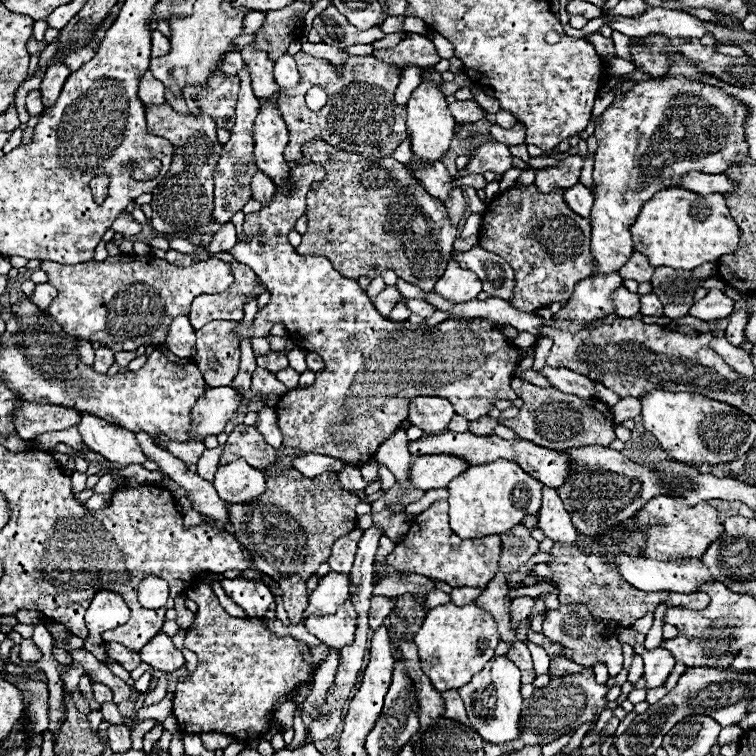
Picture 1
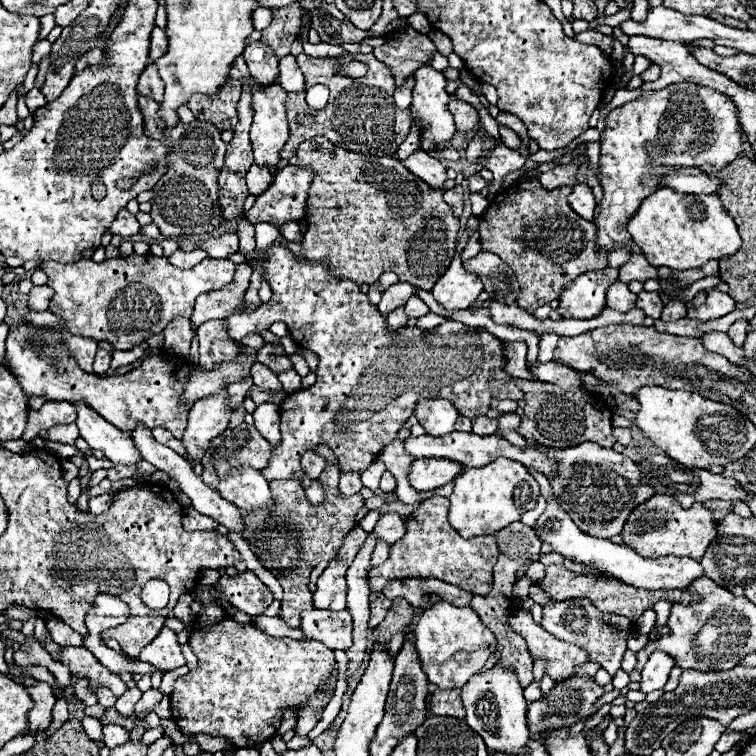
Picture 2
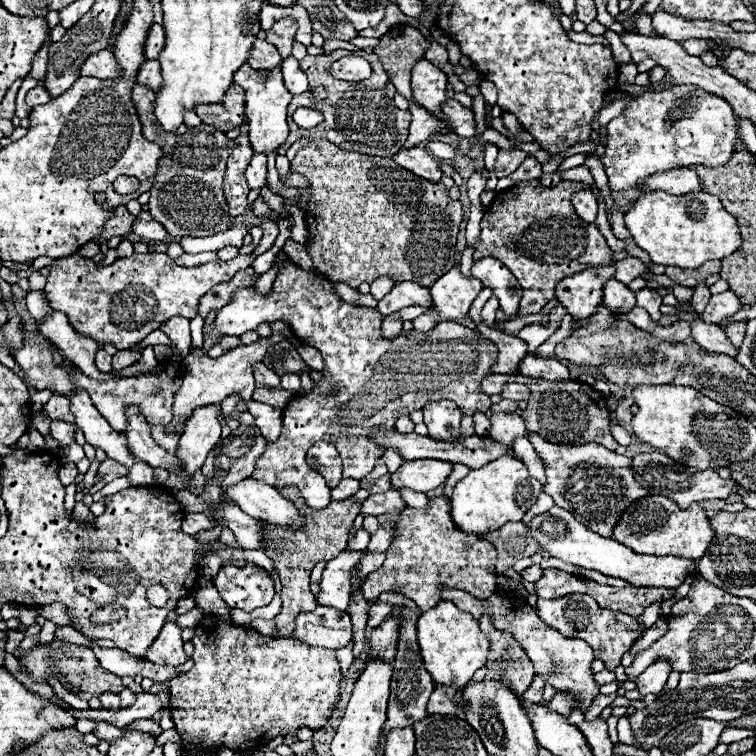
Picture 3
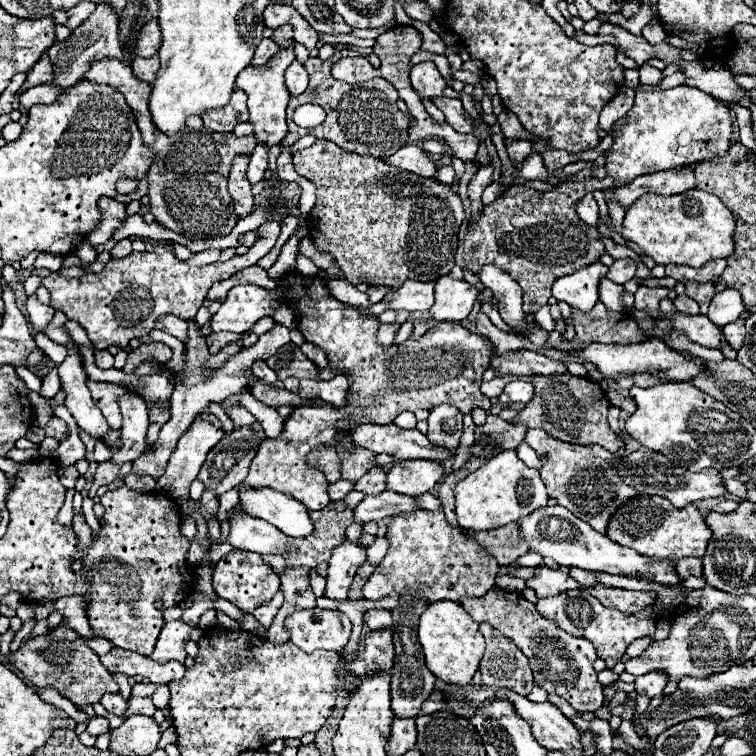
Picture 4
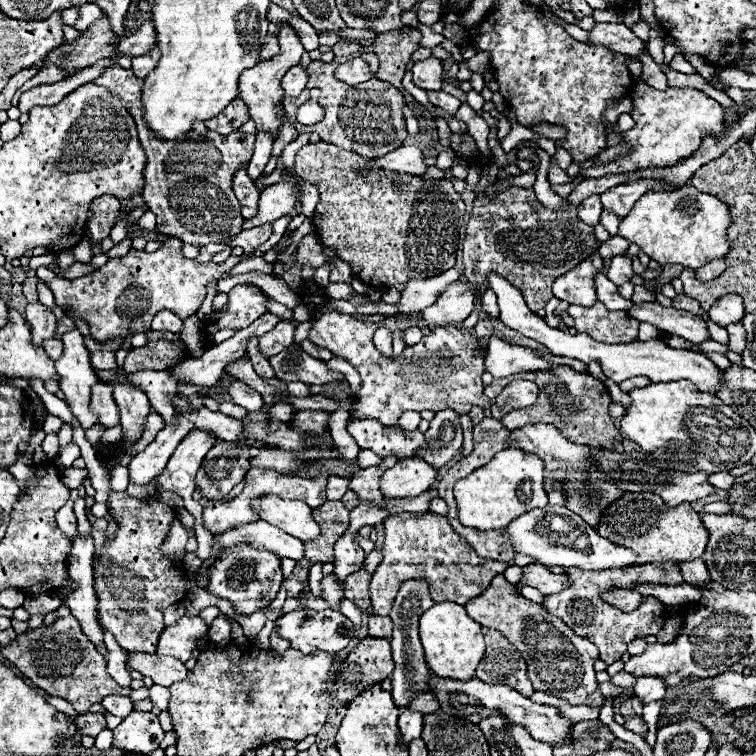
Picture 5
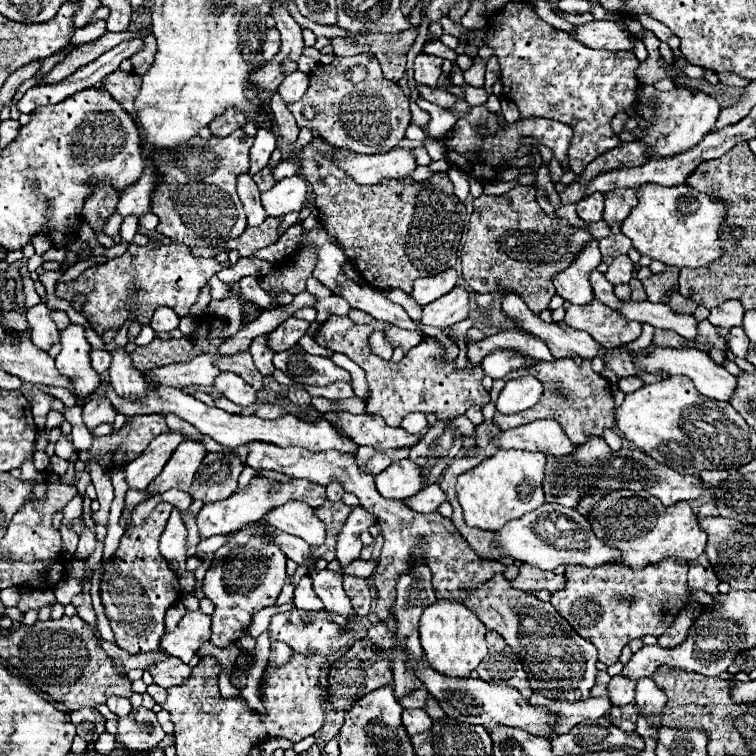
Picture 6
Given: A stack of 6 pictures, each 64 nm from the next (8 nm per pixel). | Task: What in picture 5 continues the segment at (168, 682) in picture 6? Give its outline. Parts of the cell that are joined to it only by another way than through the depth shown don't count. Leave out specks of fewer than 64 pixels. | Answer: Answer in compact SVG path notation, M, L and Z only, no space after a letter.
M126 652L126 668L130 672L138 670L144 676L150 676L154 684L160 686L170 686L174 682L180 682L188 674L188 668L180 660L172 656L156 656L156 654L148 656L148 654Z

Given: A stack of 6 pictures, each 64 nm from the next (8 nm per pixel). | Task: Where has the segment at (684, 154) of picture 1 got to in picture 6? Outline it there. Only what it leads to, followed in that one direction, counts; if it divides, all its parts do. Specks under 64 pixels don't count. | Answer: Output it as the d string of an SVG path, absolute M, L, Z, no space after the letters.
M642 84L638 106L640 106L638 118L644 118L648 122L648 128L634 130L634 136L638 142L644 142L648 146L648 152L646 152L648 160L670 158L670 156L688 152L706 134L714 130L714 124L720 116L720 104L712 96L690 88L674 88L670 92L660 92L654 86Z

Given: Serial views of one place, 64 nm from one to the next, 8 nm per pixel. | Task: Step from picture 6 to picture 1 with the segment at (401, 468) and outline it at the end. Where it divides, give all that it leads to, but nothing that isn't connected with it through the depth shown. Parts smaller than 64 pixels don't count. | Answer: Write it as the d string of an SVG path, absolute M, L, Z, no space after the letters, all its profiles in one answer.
M452 454L420 456L412 466L412 482L420 490L446 488L446 484L458 478L466 468L470 468L470 464Z

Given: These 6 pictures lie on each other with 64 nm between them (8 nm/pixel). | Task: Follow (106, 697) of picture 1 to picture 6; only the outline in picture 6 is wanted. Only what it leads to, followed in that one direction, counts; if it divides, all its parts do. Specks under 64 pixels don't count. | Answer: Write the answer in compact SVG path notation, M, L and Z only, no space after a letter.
M110 696L110 698L106 700L106 706L108 706L118 718L128 716L128 712L132 710L130 700L128 700L128 698L120 698L120 696Z

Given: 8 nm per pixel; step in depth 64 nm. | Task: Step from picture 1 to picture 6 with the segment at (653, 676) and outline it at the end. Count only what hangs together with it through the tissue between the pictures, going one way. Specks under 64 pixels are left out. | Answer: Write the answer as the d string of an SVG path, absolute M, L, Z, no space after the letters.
M640 678L636 684L636 706L642 708L644 716L654 728L662 726L660 724L662 716L650 716L650 714L652 712L662 714L664 704L666 704L666 694L660 690L660 686L652 678Z

